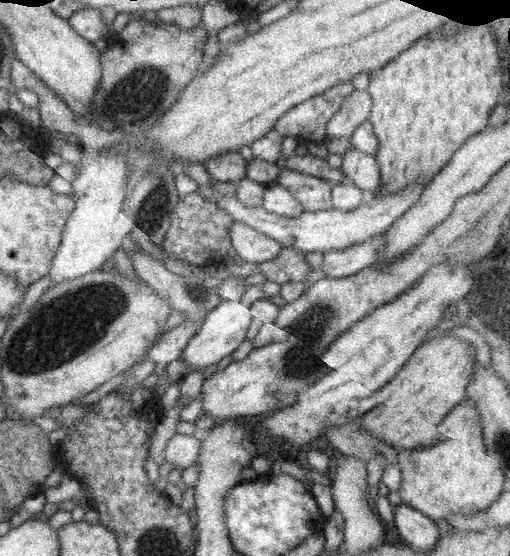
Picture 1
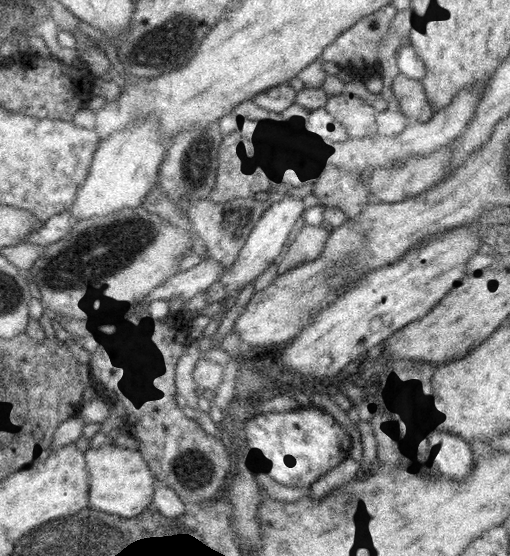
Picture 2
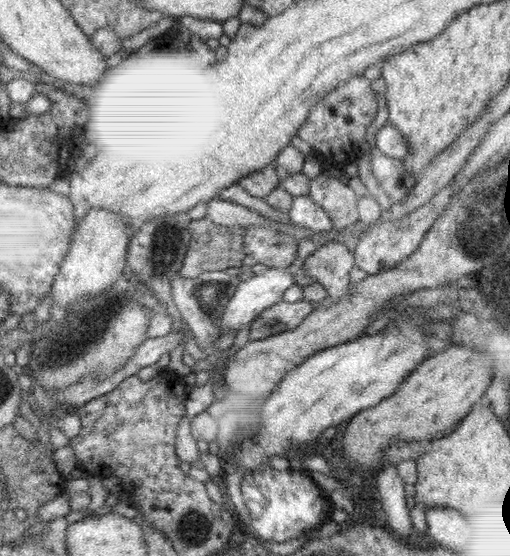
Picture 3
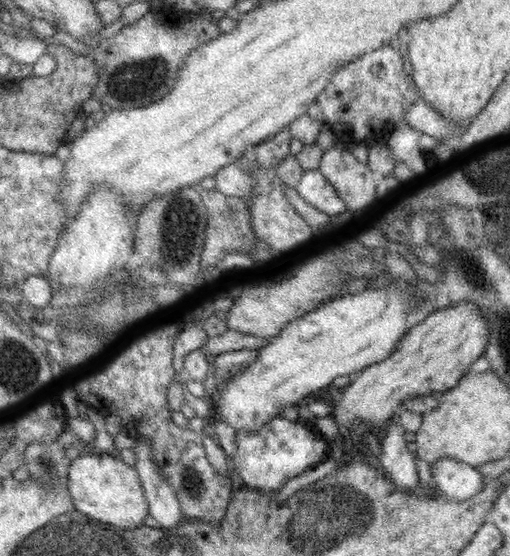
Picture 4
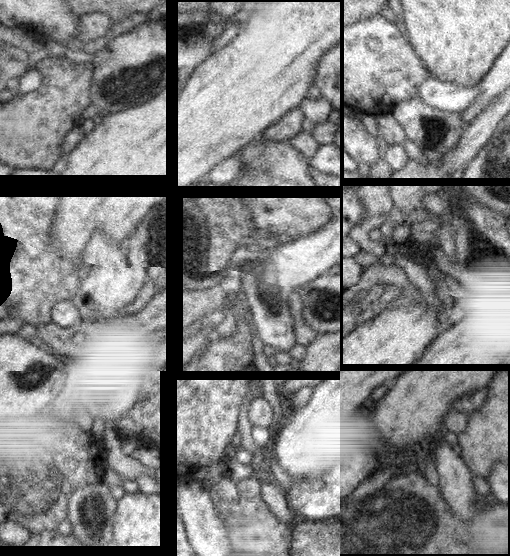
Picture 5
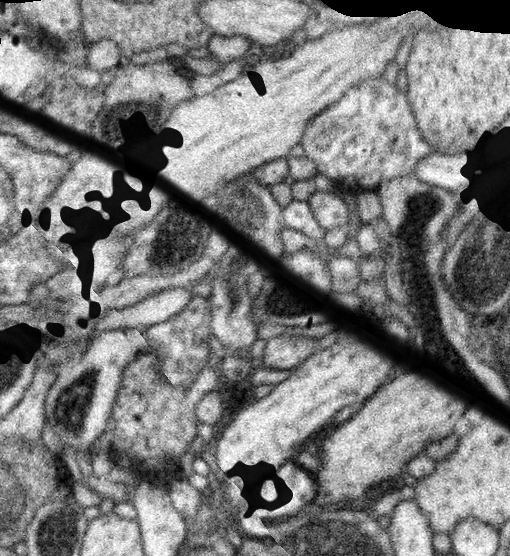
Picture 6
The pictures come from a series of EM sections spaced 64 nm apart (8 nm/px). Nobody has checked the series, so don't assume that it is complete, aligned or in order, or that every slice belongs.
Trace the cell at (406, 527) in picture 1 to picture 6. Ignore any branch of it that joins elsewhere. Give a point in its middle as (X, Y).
(476, 542)

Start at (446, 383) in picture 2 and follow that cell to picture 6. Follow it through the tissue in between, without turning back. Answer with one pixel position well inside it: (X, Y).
(483, 480)

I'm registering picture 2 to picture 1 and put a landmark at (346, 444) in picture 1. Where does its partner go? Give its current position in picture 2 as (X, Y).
(379, 362)

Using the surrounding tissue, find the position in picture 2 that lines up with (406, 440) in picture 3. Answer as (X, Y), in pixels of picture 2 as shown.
(424, 367)

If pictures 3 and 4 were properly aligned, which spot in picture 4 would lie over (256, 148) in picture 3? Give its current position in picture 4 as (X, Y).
(269, 115)

